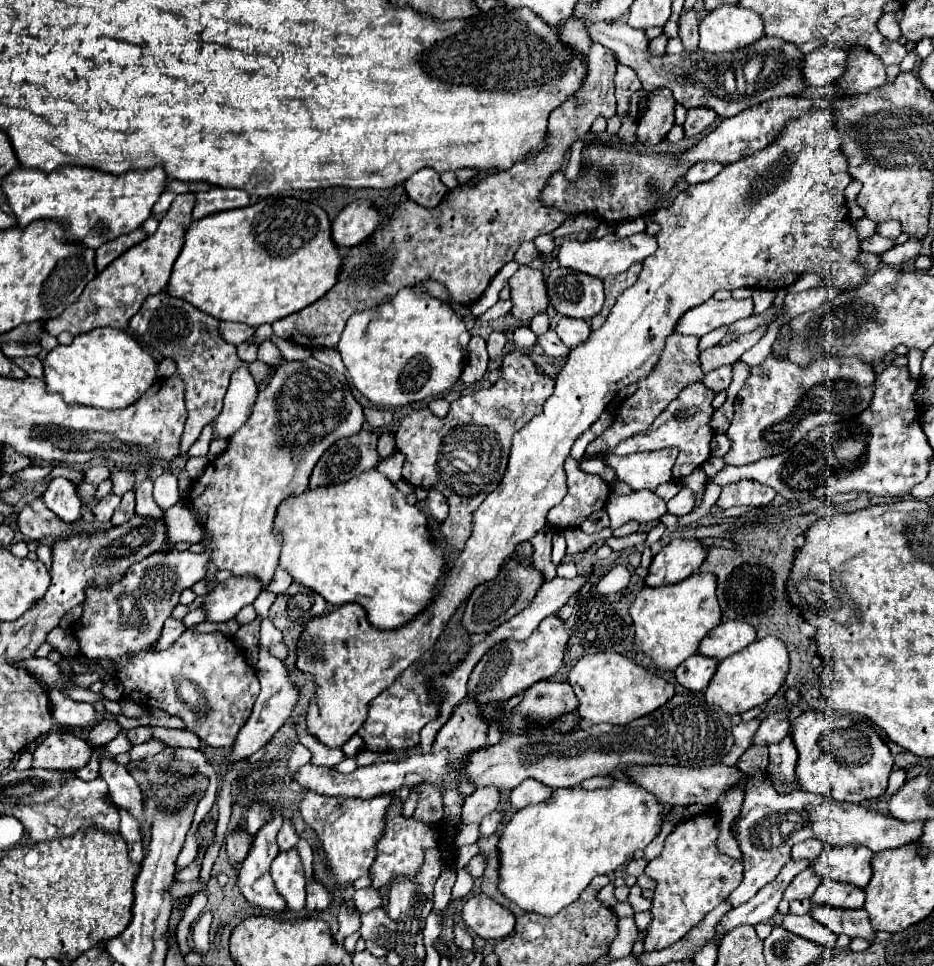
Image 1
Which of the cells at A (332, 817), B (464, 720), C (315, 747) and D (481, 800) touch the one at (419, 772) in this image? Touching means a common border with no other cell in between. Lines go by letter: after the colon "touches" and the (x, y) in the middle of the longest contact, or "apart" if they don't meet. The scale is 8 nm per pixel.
A: touches (351, 796)
B: touches (441, 750)
C: touches (320, 765)
D: touches (460, 812)

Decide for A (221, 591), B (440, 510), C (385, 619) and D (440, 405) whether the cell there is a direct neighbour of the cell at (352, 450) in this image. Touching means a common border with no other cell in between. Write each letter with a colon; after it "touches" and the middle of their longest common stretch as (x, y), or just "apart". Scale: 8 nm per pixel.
A: apart
B: apart
C: touches (343, 482)
D: apart

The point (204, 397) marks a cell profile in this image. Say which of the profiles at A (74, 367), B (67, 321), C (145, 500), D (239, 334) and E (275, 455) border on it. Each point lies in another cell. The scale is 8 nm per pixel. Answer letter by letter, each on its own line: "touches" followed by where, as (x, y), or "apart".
A: touches (142, 345)
B: touches (141, 306)
C: apart
D: touches (223, 338)
E: apart

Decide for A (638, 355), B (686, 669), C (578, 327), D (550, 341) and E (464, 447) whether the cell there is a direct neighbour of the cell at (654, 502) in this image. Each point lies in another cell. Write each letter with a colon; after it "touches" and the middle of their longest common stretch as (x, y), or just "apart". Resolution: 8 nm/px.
A: apart
B: apart
C: apart
D: apart
E: apart

